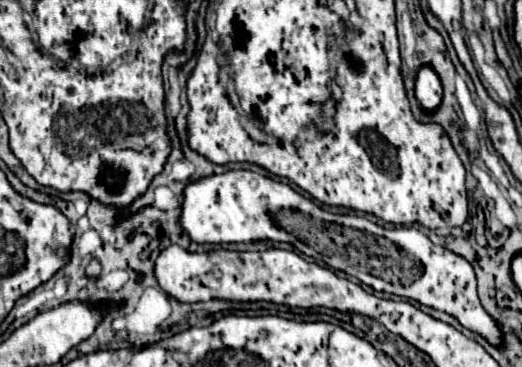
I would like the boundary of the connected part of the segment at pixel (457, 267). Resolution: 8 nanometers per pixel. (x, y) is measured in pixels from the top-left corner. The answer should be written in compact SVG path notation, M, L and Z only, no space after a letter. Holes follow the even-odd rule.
M227 171L223 175L213 175L205 177L197 183L191 183L185 187L185 199L181 205L181 227L185 233L191 237L195 243L251 243L251 241L283 241L291 243L295 249L301 253L327 263L331 269L345 271L347 275L357 277L361 283L373 287L375 291L385 291L385 293L395 293L401 297L407 297L411 301L419 301L421 305L433 307L437 311L445 311L453 315L463 327L483 335L491 345L501 345L501 331L497 323L489 317L489 313L481 307L479 297L477 297L477 281L475 273L469 261L463 257L451 253L449 249L431 243L431 239L413 229L413 227L399 226L393 229L385 229L381 225L375 225L371 221L365 221L363 215L337 215L321 209L317 203L307 199L305 195L297 193L291 189L287 183L275 181L271 177L257 175L253 171ZM373 237L383 237L387 239L385 245L373 247Z

